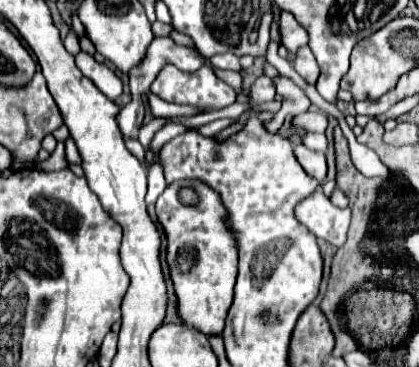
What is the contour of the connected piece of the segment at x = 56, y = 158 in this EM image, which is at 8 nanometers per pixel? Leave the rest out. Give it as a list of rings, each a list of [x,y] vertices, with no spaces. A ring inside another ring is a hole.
[[[58,143],[58,147],[55,148],[47,160],[37,162],[35,165],[36,169],[47,172],[58,171],[67,166],[64,143]]]

